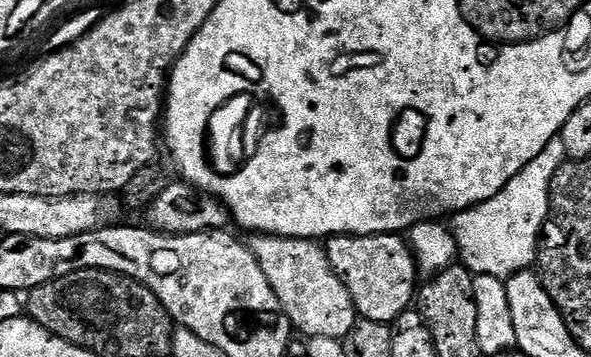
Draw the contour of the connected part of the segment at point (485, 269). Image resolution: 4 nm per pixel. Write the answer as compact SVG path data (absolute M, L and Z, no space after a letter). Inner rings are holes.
M554 139L551 143L547 143L547 147L543 147L543 151L539 151L539 155L535 159L531 159L531 163L527 163L527 167L523 167L523 171L519 171L519 175L515 175L515 179L511 179L511 183L507 183L507 187L503 187L503 191L499 191L499 195L487 199L482 205L475 205L472 209L464 209L463 212L456 214L452 218L451 228L453 230L453 238L457 241L460 264L464 265L474 275L491 275L492 277L500 277L502 279L508 279L517 273L526 272L537 260L537 250L541 235L545 228L545 222L549 219L549 188L553 182L553 177L559 171L559 167L564 165L566 160L567 154L563 143L560 139Z

